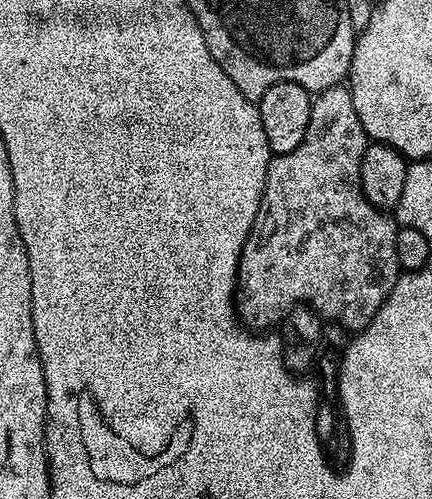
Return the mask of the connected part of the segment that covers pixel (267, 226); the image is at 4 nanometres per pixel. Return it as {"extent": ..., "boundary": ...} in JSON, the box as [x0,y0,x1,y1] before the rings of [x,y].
{"extent":[236,86,400,330],"boundary":[[[339,86],[317,93],[311,99],[312,114],[308,118],[308,130],[304,130],[304,142],[291,152],[279,152],[271,155],[268,174],[264,182],[264,194],[260,198],[260,210],[256,214],[256,222],[252,222],[252,230],[242,247],[242,257],[238,263],[238,282],[236,285],[236,312],[241,323],[250,330],[270,330],[274,323],[285,321],[287,315],[296,306],[306,305],[314,309],[323,321],[333,322],[347,330],[361,330],[372,322],[372,318],[380,310],[380,306],[388,298],[392,286],[398,281],[400,269],[396,258],[396,234],[399,225],[389,211],[372,206],[368,198],[364,198],[364,190],[360,186],[360,162],[364,158],[364,150],[368,137],[364,126],[360,126],[360,118],[356,118],[356,106],[352,106],[352,94],[349,87]]]}

